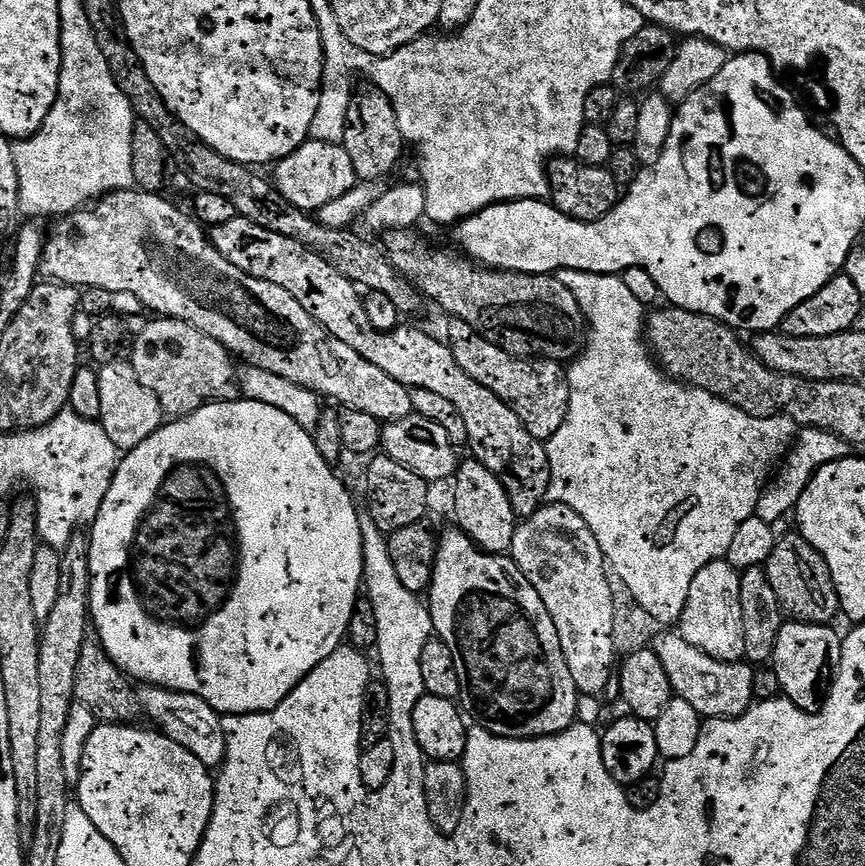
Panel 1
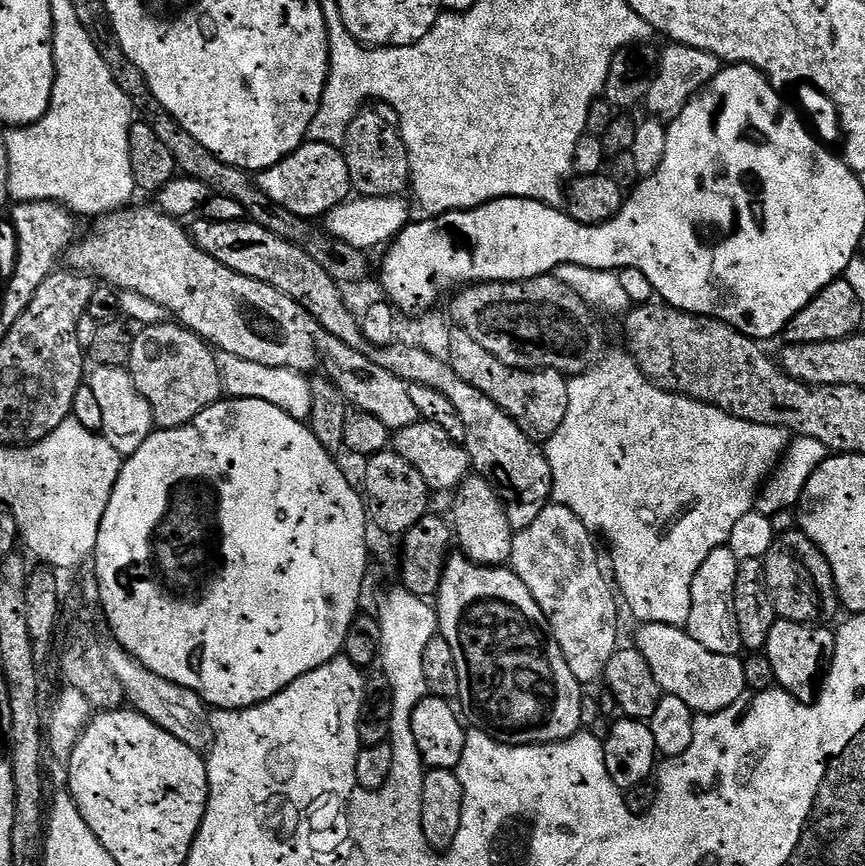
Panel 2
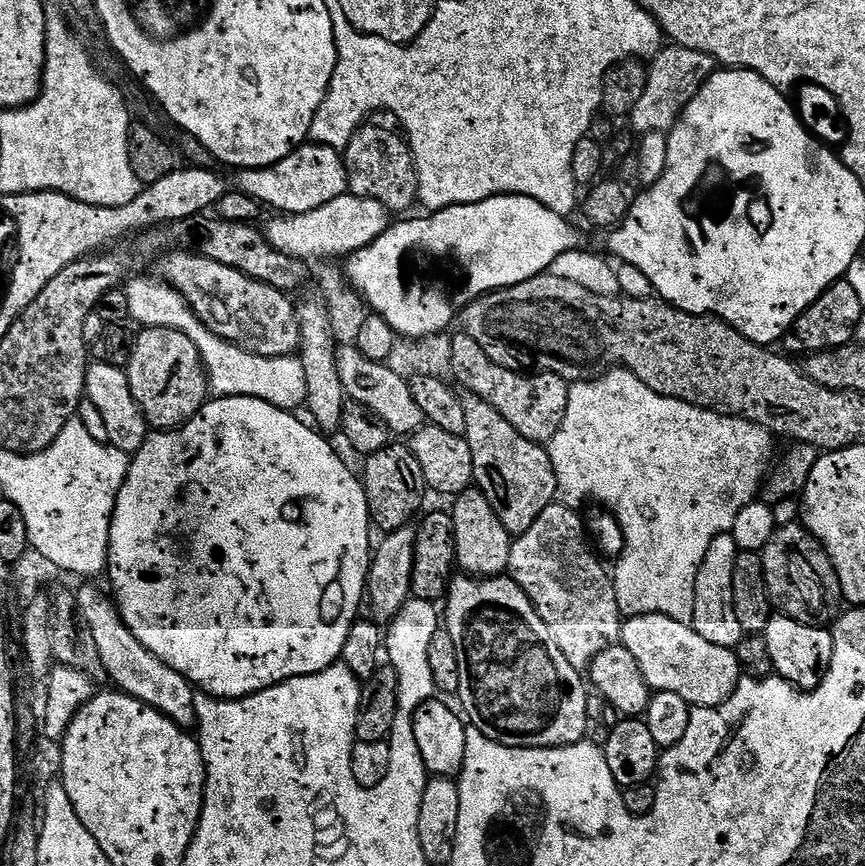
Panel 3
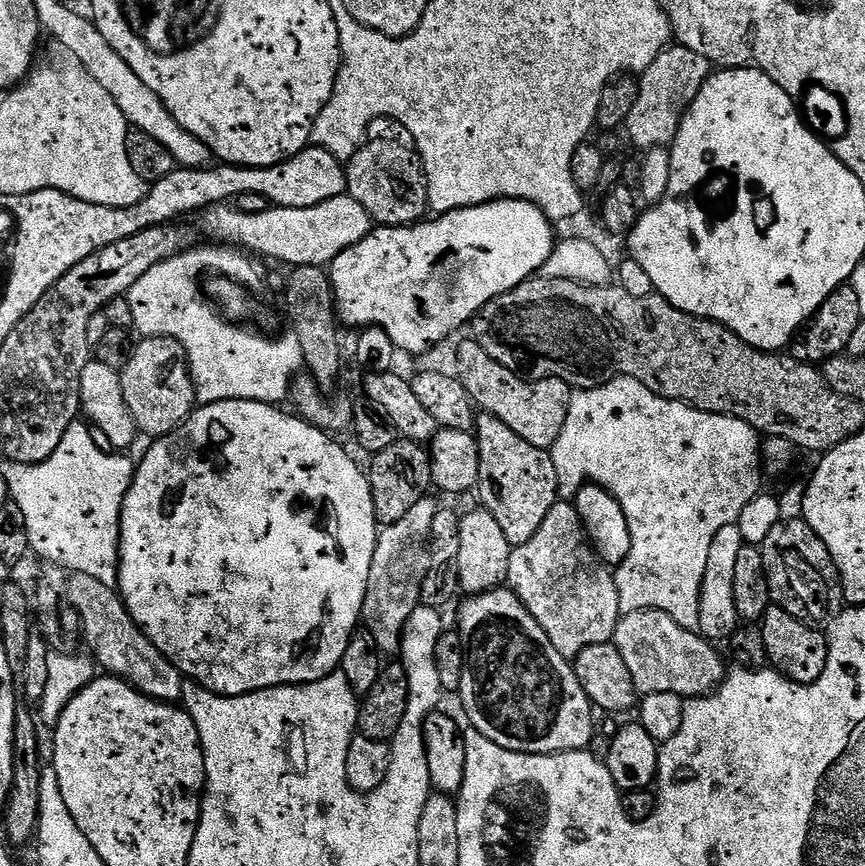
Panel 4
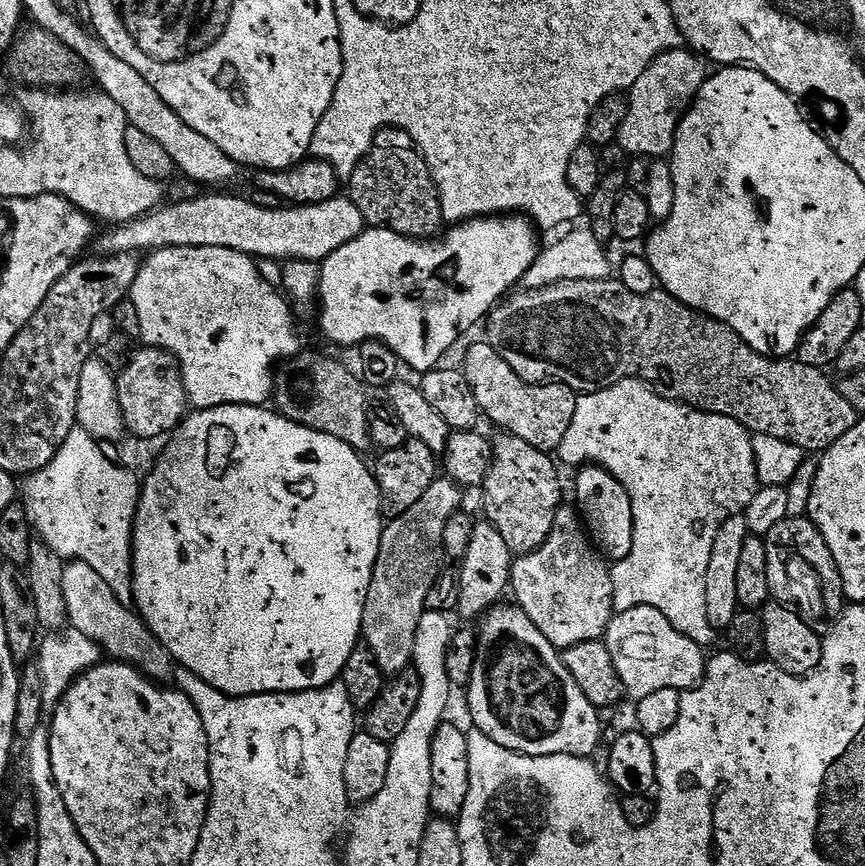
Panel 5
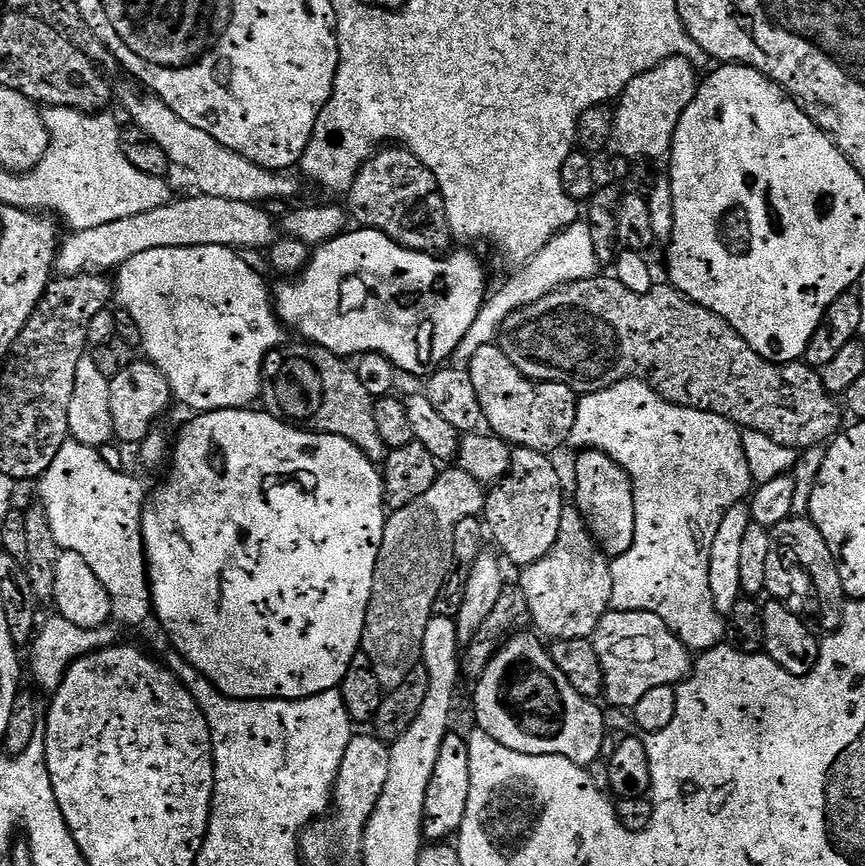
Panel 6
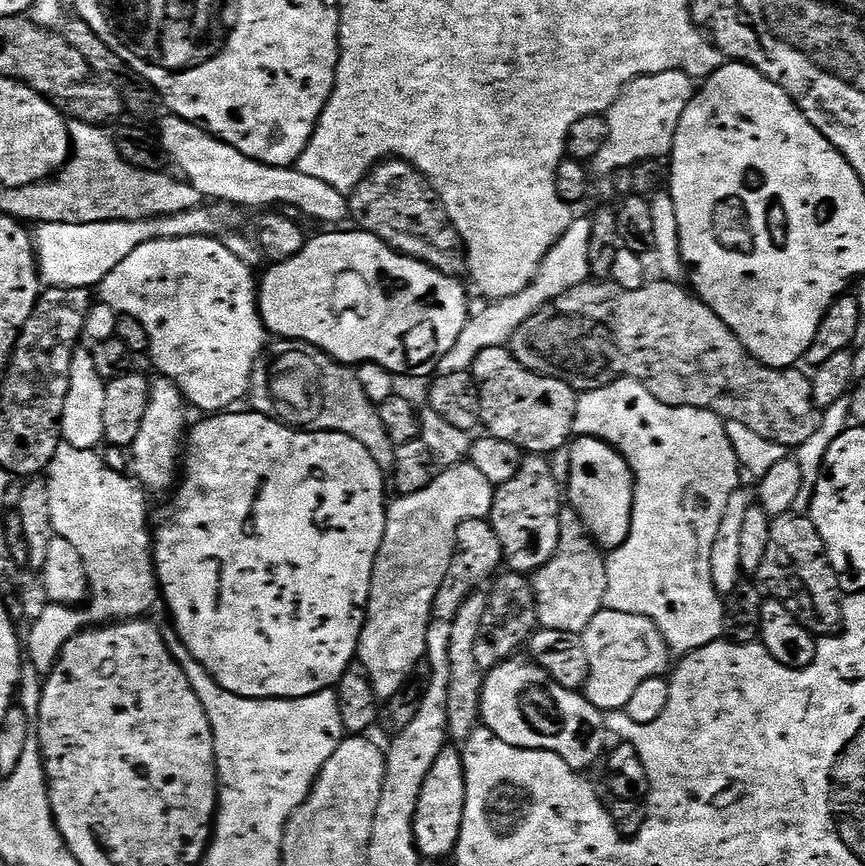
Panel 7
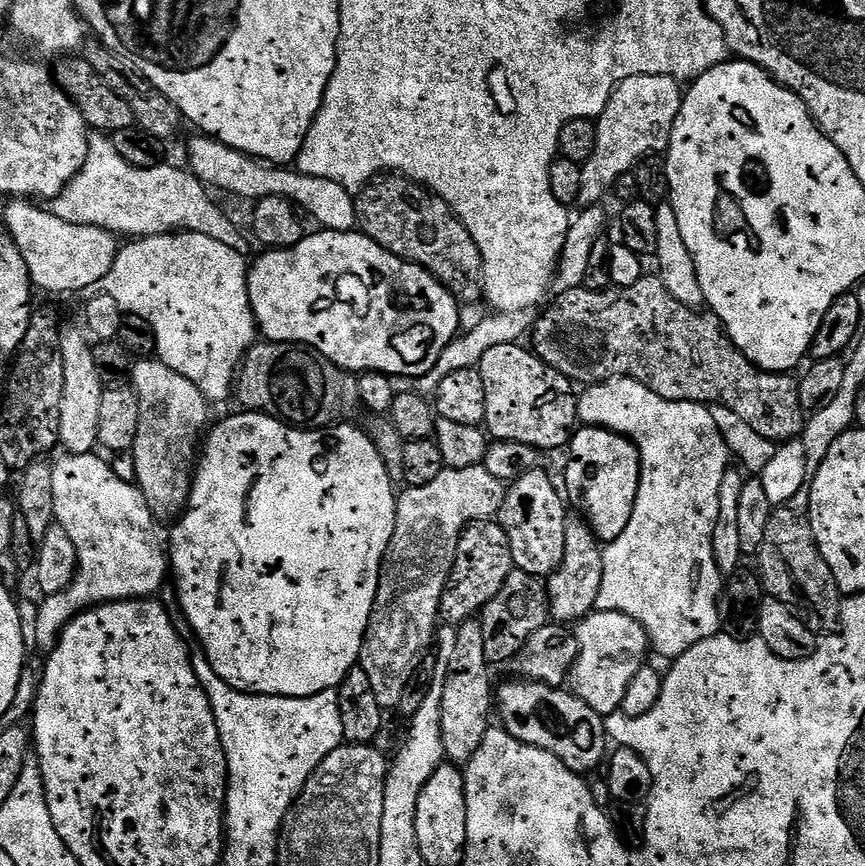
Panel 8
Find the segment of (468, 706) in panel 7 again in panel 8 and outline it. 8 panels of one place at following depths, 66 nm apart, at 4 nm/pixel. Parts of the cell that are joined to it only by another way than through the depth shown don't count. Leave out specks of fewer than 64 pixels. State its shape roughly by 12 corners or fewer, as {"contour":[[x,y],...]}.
{"contour":[[473,618],[456,629],[442,697],[445,757],[467,765],[494,716]]}

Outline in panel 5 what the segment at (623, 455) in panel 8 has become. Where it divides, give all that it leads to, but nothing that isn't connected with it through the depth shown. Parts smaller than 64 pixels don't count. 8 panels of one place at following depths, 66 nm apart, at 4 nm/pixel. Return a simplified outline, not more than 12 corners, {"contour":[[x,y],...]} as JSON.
{"contour":[[599,464],[581,467],[582,527],[605,561],[634,546],[630,494]]}

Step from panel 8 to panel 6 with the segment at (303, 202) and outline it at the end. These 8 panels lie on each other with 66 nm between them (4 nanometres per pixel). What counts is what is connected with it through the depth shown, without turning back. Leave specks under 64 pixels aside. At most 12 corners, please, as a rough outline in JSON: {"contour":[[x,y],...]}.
{"contour":[[151,94],[124,96],[135,127],[230,202],[291,201],[300,184],[260,168]]}

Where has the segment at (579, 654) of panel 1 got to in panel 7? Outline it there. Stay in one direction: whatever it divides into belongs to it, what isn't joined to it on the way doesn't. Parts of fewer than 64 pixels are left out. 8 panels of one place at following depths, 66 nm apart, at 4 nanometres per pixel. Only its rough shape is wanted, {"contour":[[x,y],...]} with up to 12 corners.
{"contour":[[561,507],[530,576],[539,627],[583,634],[605,609],[605,553]]}

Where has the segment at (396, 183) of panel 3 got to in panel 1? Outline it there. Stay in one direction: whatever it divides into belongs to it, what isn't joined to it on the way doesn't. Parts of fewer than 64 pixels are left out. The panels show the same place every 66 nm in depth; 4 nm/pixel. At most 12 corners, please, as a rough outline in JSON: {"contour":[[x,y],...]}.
{"contour":[[371,82],[352,93],[343,146],[357,181],[384,180],[406,141]]}

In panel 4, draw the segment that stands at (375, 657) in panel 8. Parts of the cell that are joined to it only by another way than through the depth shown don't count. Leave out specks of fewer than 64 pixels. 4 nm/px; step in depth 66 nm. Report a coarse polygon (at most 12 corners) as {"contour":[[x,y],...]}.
{"contour":[[437,507],[379,529],[360,618],[392,658],[432,565]]}

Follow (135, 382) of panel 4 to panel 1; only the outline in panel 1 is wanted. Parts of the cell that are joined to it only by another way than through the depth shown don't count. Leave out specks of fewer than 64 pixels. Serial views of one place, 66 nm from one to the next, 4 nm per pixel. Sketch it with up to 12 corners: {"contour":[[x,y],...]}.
{"contour":[[149,319],[132,341],[138,382],[168,418],[238,396],[217,340]]}

